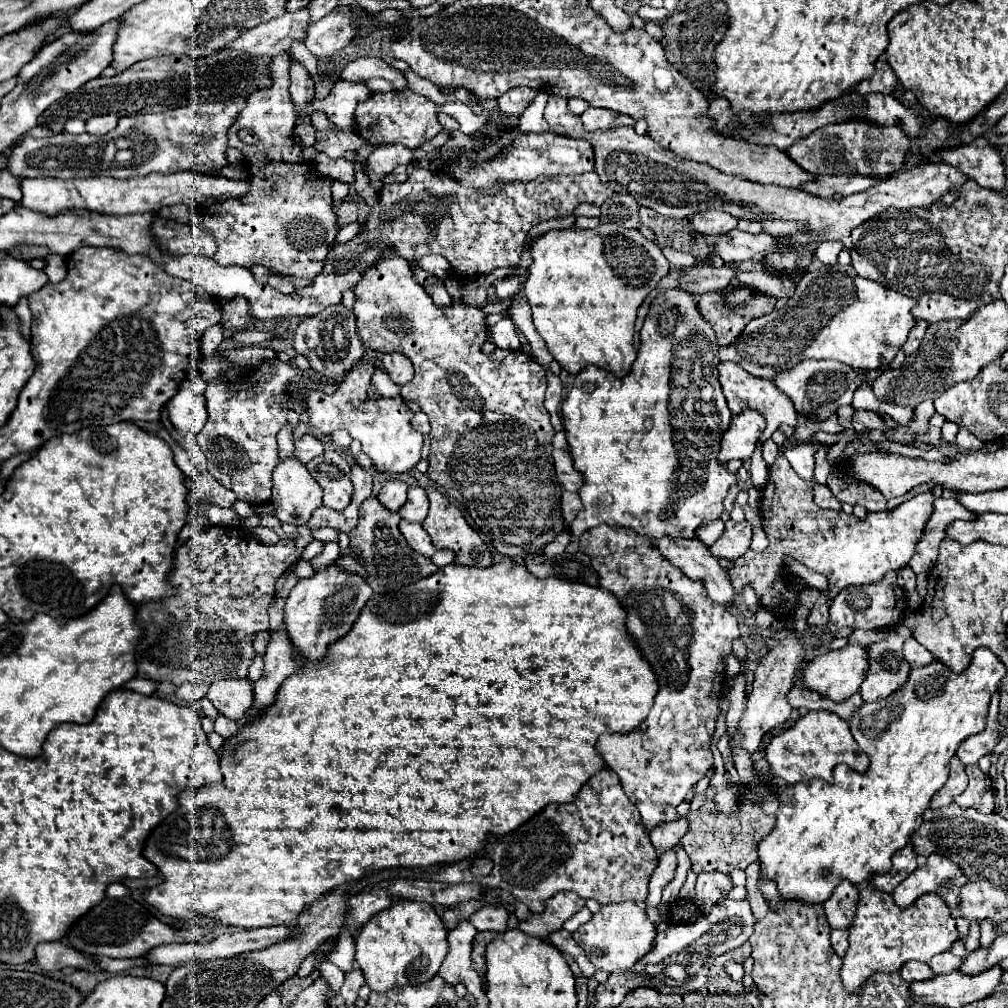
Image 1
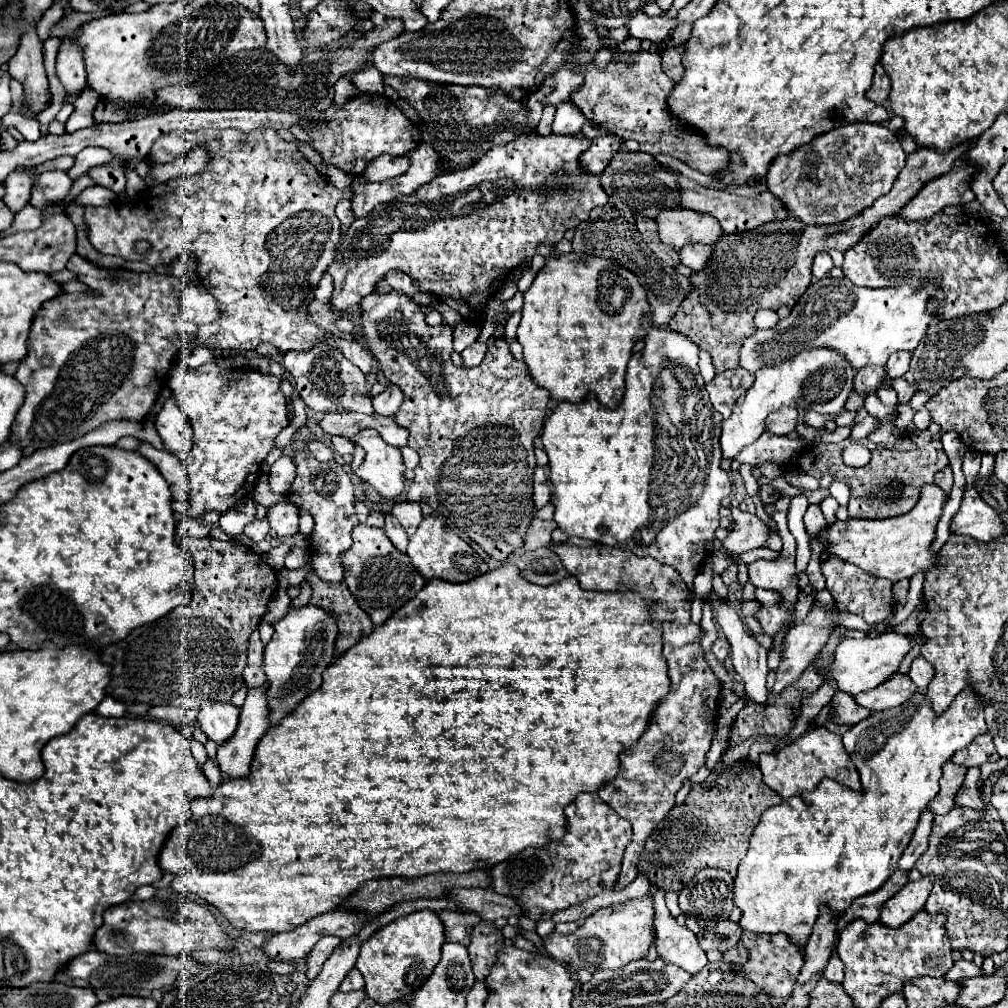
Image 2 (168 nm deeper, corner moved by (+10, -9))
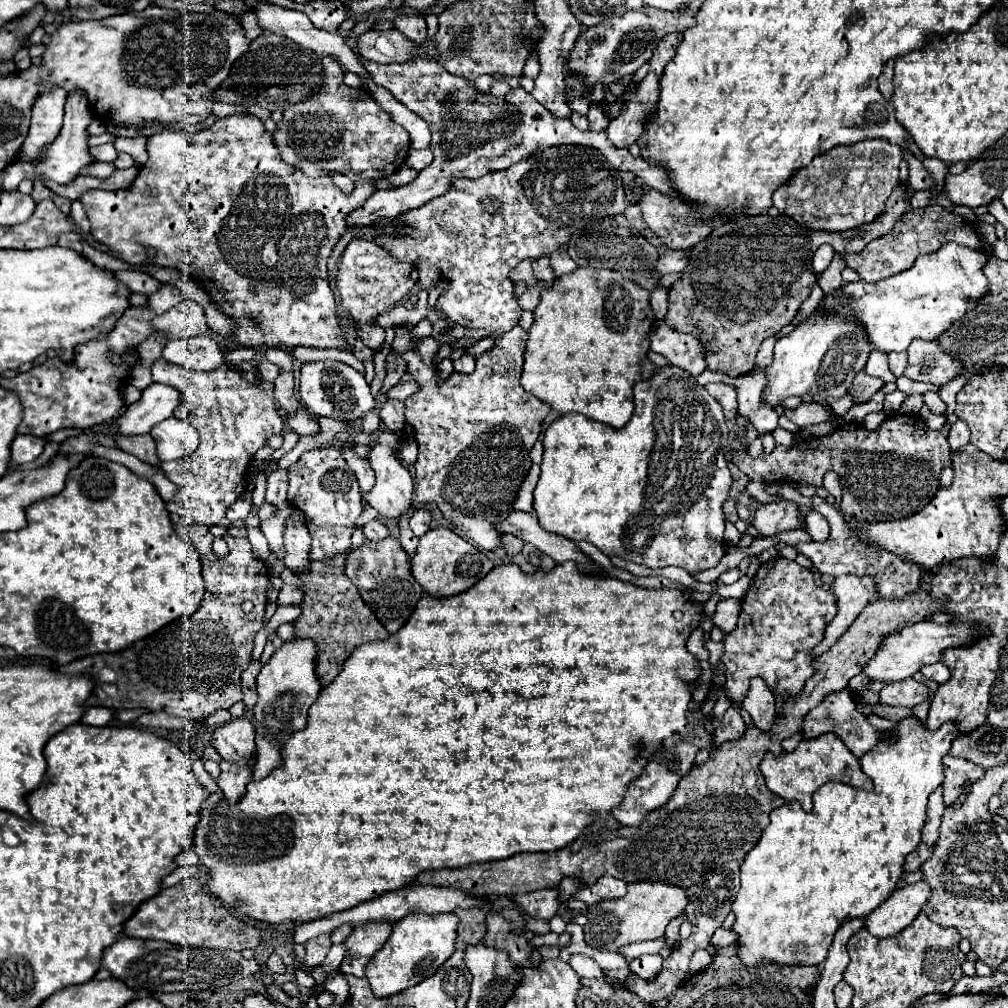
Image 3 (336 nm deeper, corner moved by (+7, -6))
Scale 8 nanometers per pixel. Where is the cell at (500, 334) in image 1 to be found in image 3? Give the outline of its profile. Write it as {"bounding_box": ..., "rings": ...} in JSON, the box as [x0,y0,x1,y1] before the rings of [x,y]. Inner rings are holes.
{"bounding_box":[454,353,476,373],"rings":[[[464,353],[460,359],[456,359],[454,369],[456,371],[462,371],[462,373],[472,373],[474,371],[474,365],[476,365],[476,357],[470,355],[470,353]]]}

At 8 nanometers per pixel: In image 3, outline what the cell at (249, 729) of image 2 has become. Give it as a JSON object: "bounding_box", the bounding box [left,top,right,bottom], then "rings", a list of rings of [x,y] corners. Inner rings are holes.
{"bounding_box":[218,761,252,803],"rings":[[[220,761],[220,779],[218,779],[218,787],[224,791],[224,797],[228,803],[236,803],[244,791],[246,785],[252,781],[252,767],[240,767],[238,763],[232,761]]]}

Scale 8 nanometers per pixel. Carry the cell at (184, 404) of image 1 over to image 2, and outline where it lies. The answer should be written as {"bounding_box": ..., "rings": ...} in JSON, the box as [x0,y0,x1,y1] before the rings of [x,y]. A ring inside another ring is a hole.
{"bounding_box":[155,394,193,458],"rings":[[[173,394],[165,402],[163,410],[157,414],[155,426],[157,426],[157,432],[159,432],[167,452],[171,452],[179,458],[189,454],[189,450],[193,446],[193,430],[189,426],[189,420],[185,418],[185,414],[181,414],[181,408],[177,406],[177,398],[173,398]]]}

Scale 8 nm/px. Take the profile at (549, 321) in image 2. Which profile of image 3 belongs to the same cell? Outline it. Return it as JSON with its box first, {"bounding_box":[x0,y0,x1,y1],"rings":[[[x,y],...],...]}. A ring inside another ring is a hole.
{"bounding_box":[520,267,656,429],"rings":[[[578,267],[554,279],[552,287],[540,293],[520,383],[560,415],[576,411],[620,429],[634,411],[634,383],[656,371],[656,365],[646,357],[652,321],[650,293],[640,285],[612,269]]]}

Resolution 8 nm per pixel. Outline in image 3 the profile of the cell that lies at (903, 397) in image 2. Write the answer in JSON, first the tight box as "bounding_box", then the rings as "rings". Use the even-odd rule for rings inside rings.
{"bounding_box":[904,339,962,385],"rings":[[[916,339],[908,347],[908,367],[904,375],[912,381],[924,381],[932,385],[944,385],[962,371],[960,363],[952,363],[936,341]]]}

